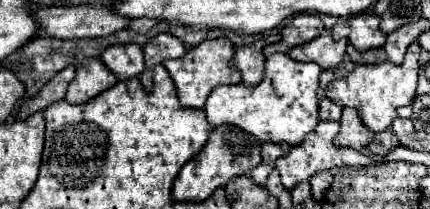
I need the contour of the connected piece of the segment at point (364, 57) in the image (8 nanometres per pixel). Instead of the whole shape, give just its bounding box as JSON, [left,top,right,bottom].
[346,43,386,63]

